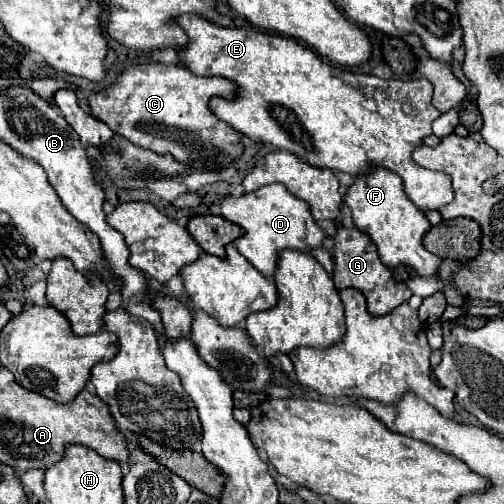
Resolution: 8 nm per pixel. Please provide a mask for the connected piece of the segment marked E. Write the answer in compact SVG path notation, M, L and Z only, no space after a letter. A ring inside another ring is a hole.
M182 15L176 19L176 23L188 35L188 43L178 49L180 63L196 75L222 75L236 85L236 95L232 99L210 99L210 111L238 133L262 143L272 143L278 149L286 149L300 159L306 159L314 167L338 169L348 175L366 171L370 163L382 165L402 177L406 195L418 209L438 209L440 205L452 201L450 179L444 173L416 165L412 159L412 151L422 145L426 135L432 133L432 121L440 117L440 111L432 105L432 83L428 79L418 77L412 81L402 81L340 71L292 37L270 35L256 29L250 33L244 27L220 27L200 15Z

